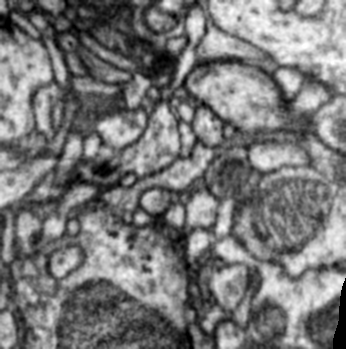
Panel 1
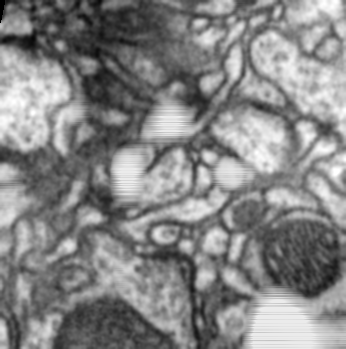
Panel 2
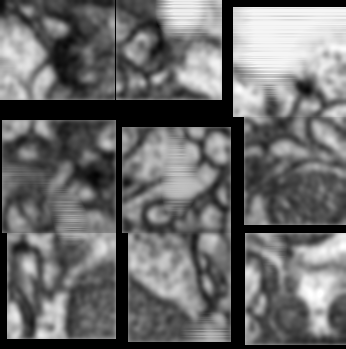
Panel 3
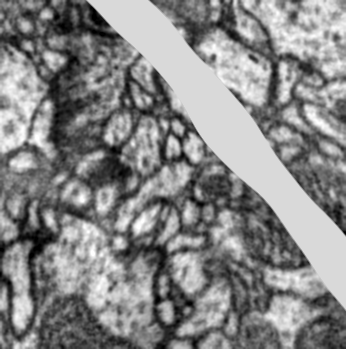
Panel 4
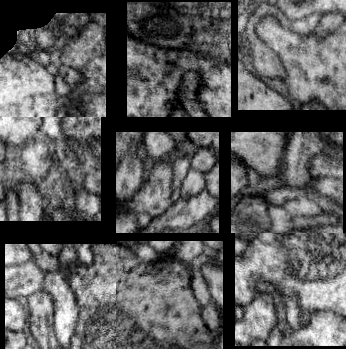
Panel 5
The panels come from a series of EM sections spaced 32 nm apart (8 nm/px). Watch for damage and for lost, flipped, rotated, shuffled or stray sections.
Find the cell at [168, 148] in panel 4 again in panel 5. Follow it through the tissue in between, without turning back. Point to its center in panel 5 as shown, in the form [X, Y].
[193, 184]

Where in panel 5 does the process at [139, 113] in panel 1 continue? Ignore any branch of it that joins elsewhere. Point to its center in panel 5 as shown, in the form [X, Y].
[128, 179]

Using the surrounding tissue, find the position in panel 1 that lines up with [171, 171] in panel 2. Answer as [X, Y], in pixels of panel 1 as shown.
[160, 132]

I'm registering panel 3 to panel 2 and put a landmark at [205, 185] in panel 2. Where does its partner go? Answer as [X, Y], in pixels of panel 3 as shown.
[194, 161]

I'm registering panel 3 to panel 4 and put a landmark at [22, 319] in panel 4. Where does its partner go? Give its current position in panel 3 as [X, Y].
[50, 280]

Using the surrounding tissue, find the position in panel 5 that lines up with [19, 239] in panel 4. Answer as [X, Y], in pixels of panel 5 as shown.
[59, 270]

